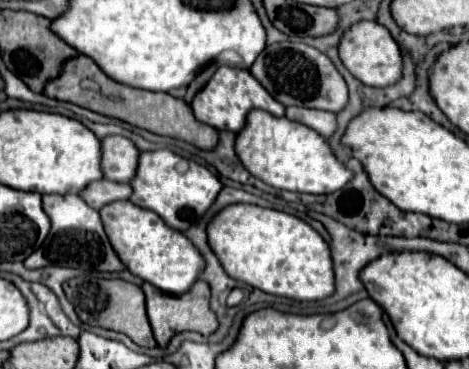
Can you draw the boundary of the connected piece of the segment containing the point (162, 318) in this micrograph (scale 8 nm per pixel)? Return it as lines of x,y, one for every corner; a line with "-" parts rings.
197,280
193,284
193,288
187,292
187,294
181,294
181,296
173,296
173,294
165,294
161,292
159,288
155,288
153,284
145,282
143,286
143,292
145,292
145,298
147,298
147,316
149,316
149,322
153,326
153,334
155,334
155,340
161,348
167,348
169,340
179,334
179,332
185,332
185,330
193,330
193,332
199,332
203,336
211,336
217,328
219,328
219,322
217,322
217,316
215,312
211,310
209,306
209,300
211,300
211,288
209,284
205,284
203,280

